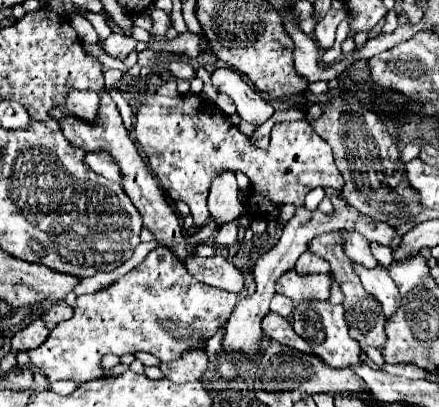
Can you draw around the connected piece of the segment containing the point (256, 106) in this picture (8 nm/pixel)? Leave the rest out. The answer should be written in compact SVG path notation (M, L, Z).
M229 67L215 69L211 73L211 83L233 99L233 103L237 105L237 113L245 121L263 123L275 111L271 103L265 103L265 99L237 71L231 71Z

